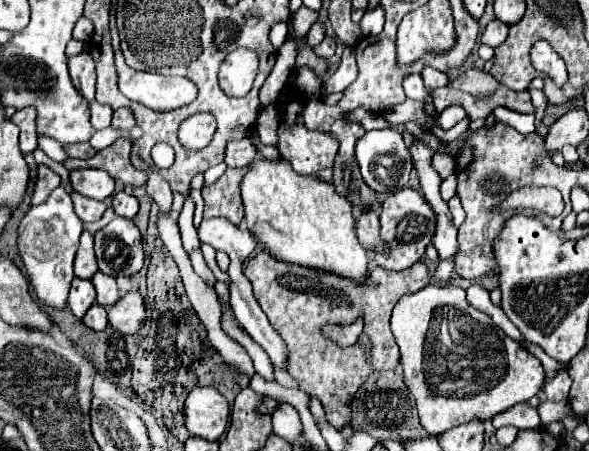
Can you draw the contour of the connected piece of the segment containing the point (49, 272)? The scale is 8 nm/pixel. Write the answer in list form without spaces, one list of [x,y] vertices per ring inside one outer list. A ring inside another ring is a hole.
[[[62,186],[57,187],[47,197],[45,203],[31,207],[19,223],[17,247],[27,269],[29,283],[39,301],[53,309],[67,307],[67,295],[73,275],[73,255],[79,247],[79,235],[83,231],[83,221],[75,215],[70,195]]]

